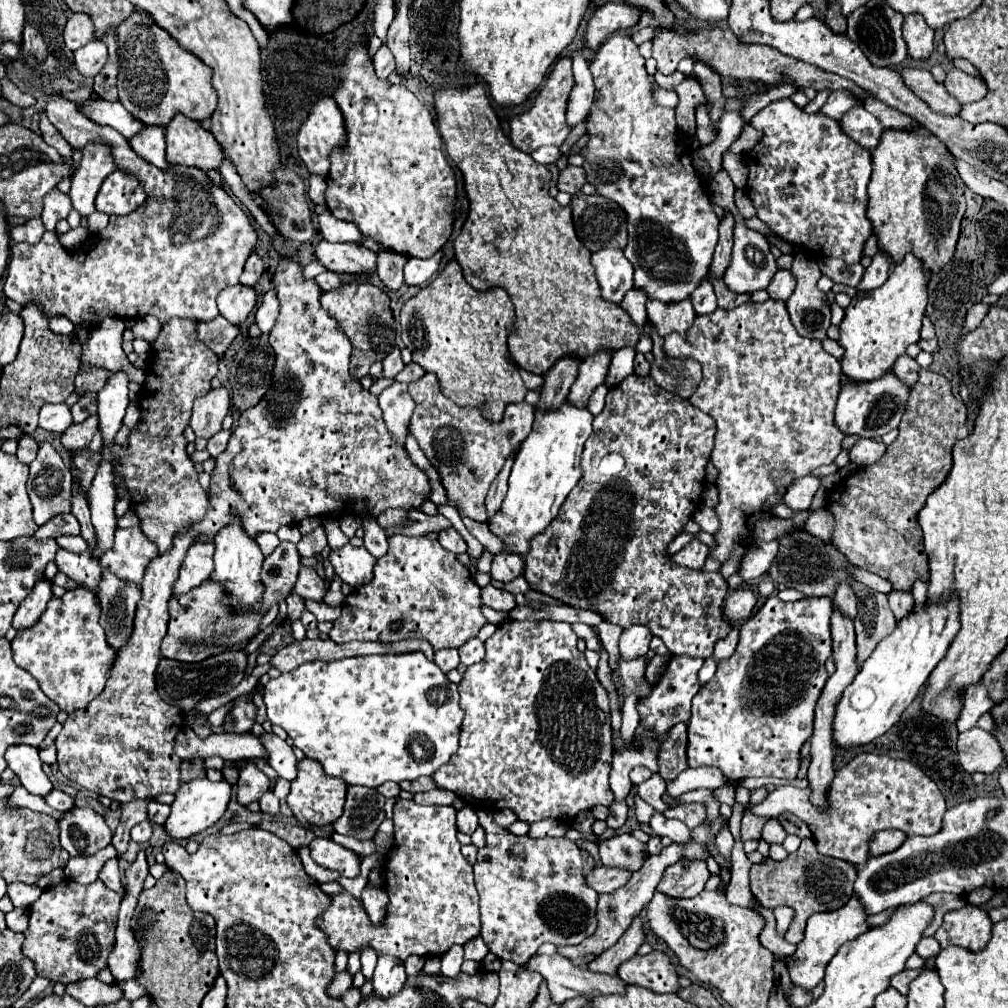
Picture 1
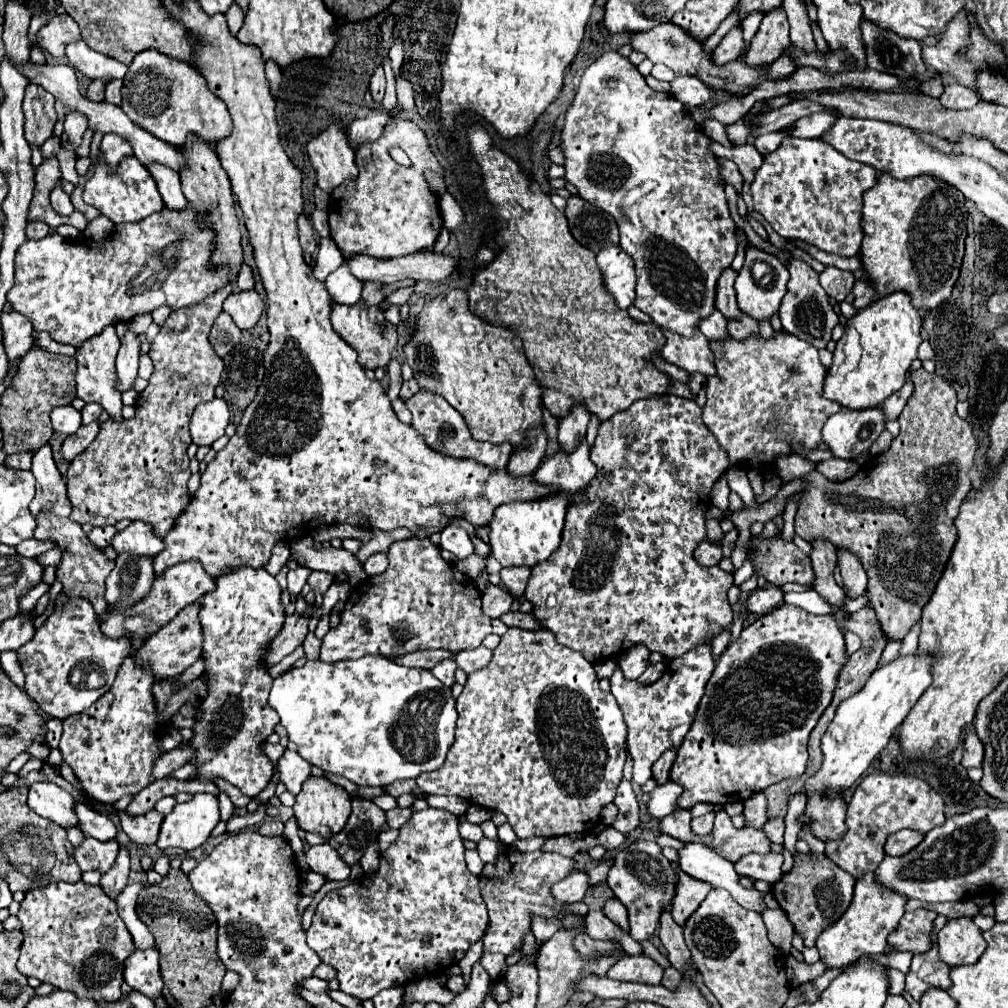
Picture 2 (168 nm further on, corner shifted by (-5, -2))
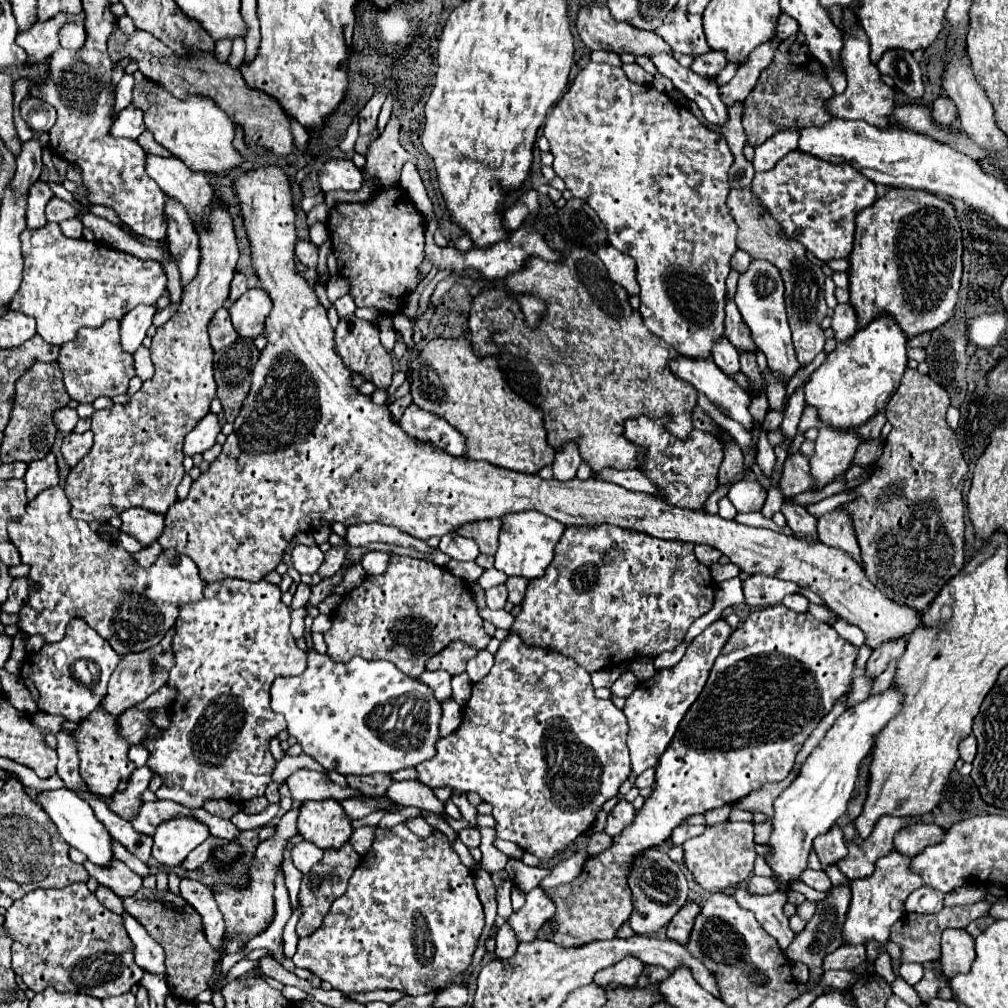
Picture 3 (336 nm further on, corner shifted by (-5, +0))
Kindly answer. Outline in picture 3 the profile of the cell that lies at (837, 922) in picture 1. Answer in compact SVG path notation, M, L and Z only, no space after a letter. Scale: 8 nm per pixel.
M893 851L893 853L889 853L889 855L885 855L885 857L881 857L877 861L875 871L873 871L871 877L851 881L851 905L849 905L849 911L847 911L847 921L843 925L843 937L845 937L847 943L851 943L851 945L863 945L865 941L871 941L871 939L875 939L879 943L885 943L889 939L889 929L903 915L907 897L915 889L919 889L923 885L921 877L917 873L913 873L913 869L909 869L909 863L911 863L911 857L905 857L905 855L897 853L897 851Z

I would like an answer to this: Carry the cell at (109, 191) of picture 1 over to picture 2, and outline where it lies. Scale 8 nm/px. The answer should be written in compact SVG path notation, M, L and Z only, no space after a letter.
M135 157L123 159L115 173L109 173L107 167L97 161L95 175L93 175L93 179L87 181L87 185L83 189L83 201L87 205L93 205L95 209L99 209L113 223L139 221L139 219L145 219L147 215L151 215L163 207L163 199L157 191L157 183L153 181L149 171Z

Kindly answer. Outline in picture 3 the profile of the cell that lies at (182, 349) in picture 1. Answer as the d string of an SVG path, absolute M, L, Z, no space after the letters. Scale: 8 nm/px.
M217 201L213 213L207 221L209 229L199 231L201 245L201 265L197 277L187 285L179 311L157 329L151 343L151 359L155 365L155 375L143 381L143 387L125 403L125 407L113 405L109 409L95 411L91 415L93 447L87 457L83 457L69 473L65 483L65 495L71 501L71 517L81 521L107 523L113 515L123 513L129 507L143 507L155 513L167 513L167 509L177 501L177 485L181 483L183 471L183 439L185 435L209 413L209 405L215 399L215 379L213 379L213 349L209 343L207 325L215 311L227 303L229 283L235 275L235 263L239 259L239 249L233 233L233 223L229 211Z

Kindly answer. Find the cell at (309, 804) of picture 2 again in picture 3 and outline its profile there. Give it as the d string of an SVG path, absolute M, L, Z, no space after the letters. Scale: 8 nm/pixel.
M335 799L305 801L297 829L305 841L315 843L319 849L341 849L353 833L351 821Z

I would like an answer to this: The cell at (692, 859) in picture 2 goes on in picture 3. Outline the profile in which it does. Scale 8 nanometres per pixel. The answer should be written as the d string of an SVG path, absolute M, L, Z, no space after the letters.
M741 887L735 889L735 897L741 903L741 907L755 913L757 921L777 941L781 953L785 955L789 943L795 937L795 933L789 929L789 919L783 915L783 905L787 903L787 895L783 891L781 893L775 891L771 895L751 895Z

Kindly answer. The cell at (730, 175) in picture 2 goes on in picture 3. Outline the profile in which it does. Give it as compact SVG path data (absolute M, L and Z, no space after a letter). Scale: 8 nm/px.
M731 189L727 207L731 211L731 217L739 225L737 231L737 247L747 251L753 259L765 259L773 263L783 277L785 283L785 305L787 305L787 317L789 317L789 327L793 333L793 347L797 353L797 359L801 367L809 365L817 353L823 351L825 345L825 335L819 329L821 319L827 317L827 305L825 305L825 293L823 293L823 283L825 275L819 265L813 265L807 259L807 249L799 243L781 233L781 225L771 217L771 213L753 197L751 189Z

